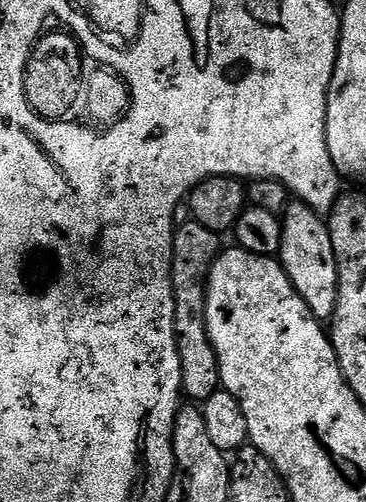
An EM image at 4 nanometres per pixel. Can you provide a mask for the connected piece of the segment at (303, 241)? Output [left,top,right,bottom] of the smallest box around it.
[277,200,339,323]

